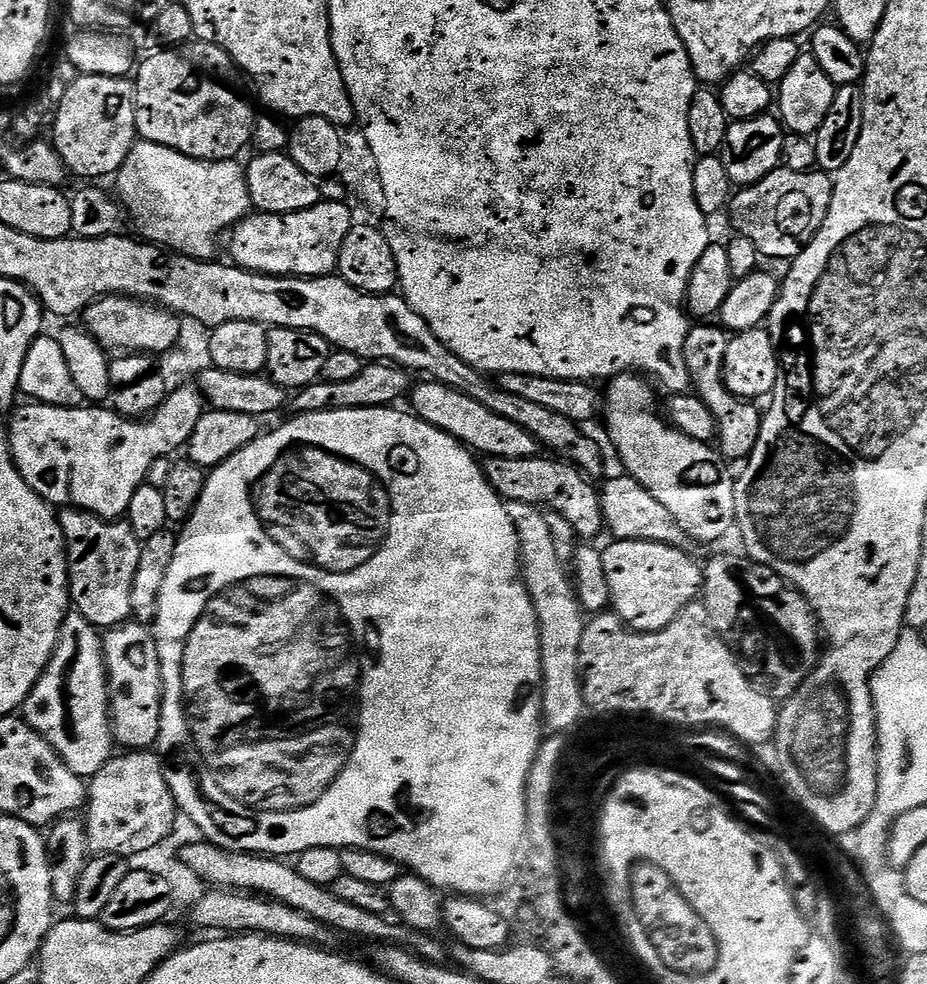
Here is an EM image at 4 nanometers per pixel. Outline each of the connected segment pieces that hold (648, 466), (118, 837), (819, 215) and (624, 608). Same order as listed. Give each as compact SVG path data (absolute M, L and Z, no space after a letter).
M640 374L613 376L607 381L606 391L602 396L602 420L608 423L608 436L624 463L623 471L633 476L682 526L682 530L693 541L701 540L708 544L711 540L720 540L728 531L733 531L736 523L736 486L733 473L728 473L729 465L722 459L715 447L698 442L677 428L671 427L663 415L652 412L656 408L656 396L652 388L644 384L645 377Z
M128 750L123 754L113 755L111 760L90 778L88 799L86 801L86 827L88 847L101 856L130 857L152 846L164 844L176 824L178 809L176 799L164 777L164 762L152 750Z
M783 166L775 168L766 178L762 178L756 184L741 187L733 195L730 201L730 213L732 212L732 224L735 231L741 236L750 238L761 257L772 260L785 260L791 262L796 255L806 247L818 234L826 214L830 210L832 201L833 177L827 172L813 170L811 172L795 172Z
M616 540L603 549L602 563L610 581L611 611L615 612L634 632L657 632L674 618L687 604L701 595L704 574L685 549L658 542Z

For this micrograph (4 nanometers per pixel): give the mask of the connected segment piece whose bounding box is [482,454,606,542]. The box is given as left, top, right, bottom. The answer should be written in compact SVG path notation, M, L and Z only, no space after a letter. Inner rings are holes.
M537 454L530 458L487 457L482 464L484 476L490 486L505 502L526 502L544 510L562 514L584 542L592 542L596 535L605 531L604 511L600 505L600 494L595 484L575 464L563 458L549 458ZM552 459L552 460L547 460Z

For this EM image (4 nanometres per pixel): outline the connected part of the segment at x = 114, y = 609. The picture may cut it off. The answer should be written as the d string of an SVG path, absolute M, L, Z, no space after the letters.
M66 508L59 513L60 525L62 526L62 534L64 540L68 544L68 590L70 593L70 604L75 611L82 614L82 618L86 618L86 622L90 622L96 628L101 630L111 630L120 627L121 624L129 623L132 620L132 607L130 606L130 590L134 590L134 573L138 570L138 558L140 557L141 540L134 534L134 530L130 530L130 526L123 519L103 520L89 512L81 512L79 508Z

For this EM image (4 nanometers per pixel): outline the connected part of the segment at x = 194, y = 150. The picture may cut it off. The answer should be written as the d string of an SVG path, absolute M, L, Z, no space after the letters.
M189 42L179 48L164 48L156 50L153 56L148 56L139 61L138 67L134 72L134 83L136 86L136 130L140 140L149 140L158 146L170 146L170 150L178 150L182 154L186 154L190 158L198 158L199 160L235 160L241 154L240 151L246 149L252 143L252 135L254 134L254 126L258 115L258 108L248 101L246 93L240 89L240 80L242 81L242 73L232 59L226 54L226 50L222 50L216 44L205 44L203 42Z

